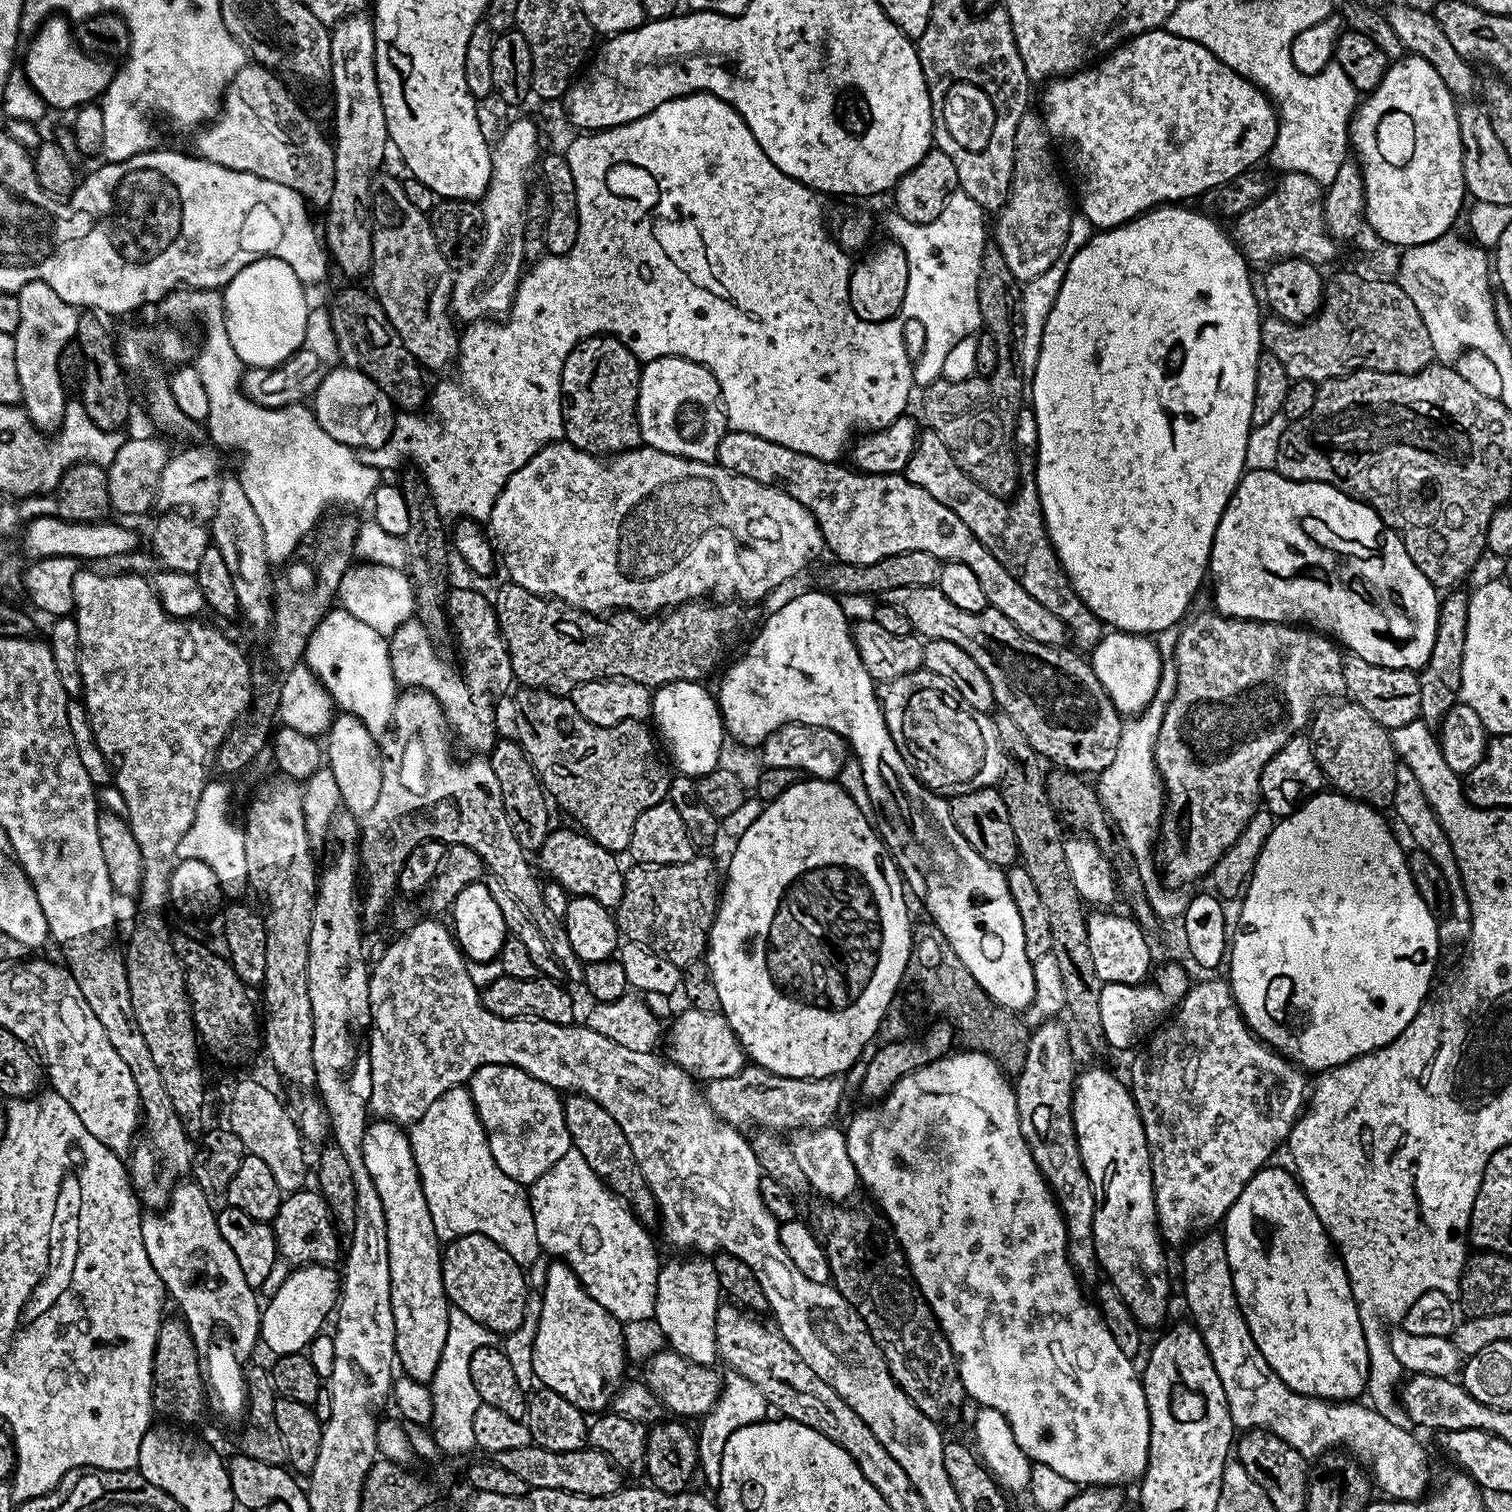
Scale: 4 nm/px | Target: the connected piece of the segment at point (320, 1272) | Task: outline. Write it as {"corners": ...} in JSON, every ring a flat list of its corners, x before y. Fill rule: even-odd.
{"corners":[[306,1264,288,1273,278,1292,263,1305,260,1340,273,1357,304,1352,324,1328,324,1319,333,1315,341,1293,341,1277,331,1265]]}

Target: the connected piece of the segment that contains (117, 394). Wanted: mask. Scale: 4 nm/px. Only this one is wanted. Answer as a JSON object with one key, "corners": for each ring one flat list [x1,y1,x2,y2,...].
{"corners":[[86,310,77,315,75,341,85,355,86,375,78,389,80,403,99,429,104,432,120,430,130,416,132,402,126,380,127,373,118,355,115,337,111,336,106,323,97,313]]}

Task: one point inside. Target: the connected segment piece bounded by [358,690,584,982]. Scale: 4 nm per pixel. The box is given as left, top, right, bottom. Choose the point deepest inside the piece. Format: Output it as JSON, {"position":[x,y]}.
{"position":[425,796]}

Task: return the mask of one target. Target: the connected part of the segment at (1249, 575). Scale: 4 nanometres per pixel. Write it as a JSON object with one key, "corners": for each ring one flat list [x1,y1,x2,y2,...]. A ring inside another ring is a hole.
{"corners":[[1275,470,1245,471,1240,477,1240,485,1232,493,1228,508,1220,516,1208,566,1210,580,1213,580,1211,591,1214,593,1214,608,1221,616,1236,616,1240,620,1264,620,1267,624,1293,626,1303,622,1305,625,1315,626,1321,633,1331,633,1345,649,1348,647,1347,651,1351,655,1366,658,1366,662,1380,664,1383,668,1419,670,1430,658,1430,650,1434,650,1434,634,1438,626,1441,602,1437,588,1428,581,1426,574,1422,574,1422,570,1418,570,1418,566,1414,566,1410,554,1406,554,1406,546,1401,542,1399,534,1393,528,1387,528,1383,518,1372,507,1329,484,1309,480,1288,480]]}

